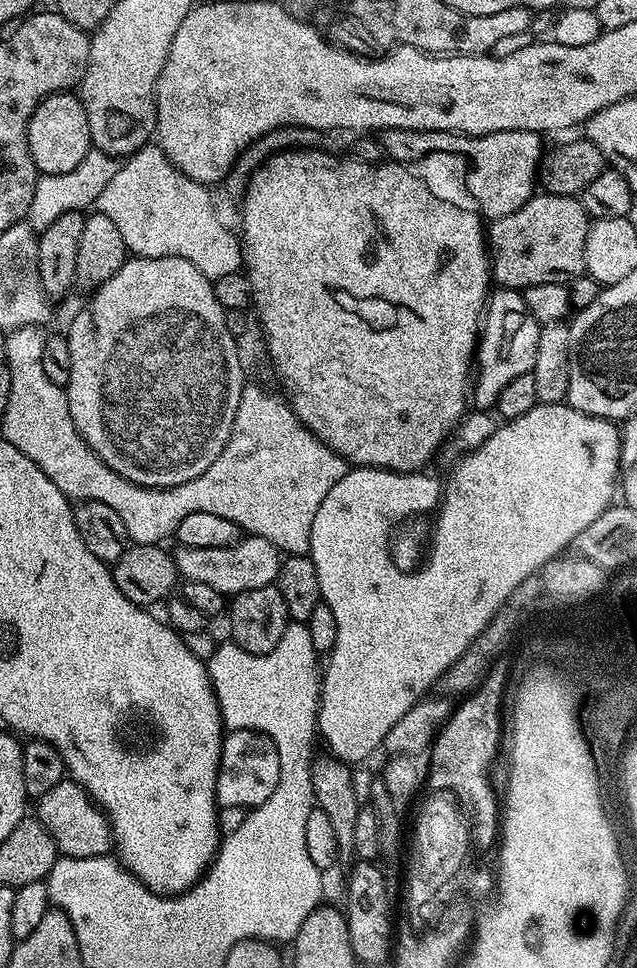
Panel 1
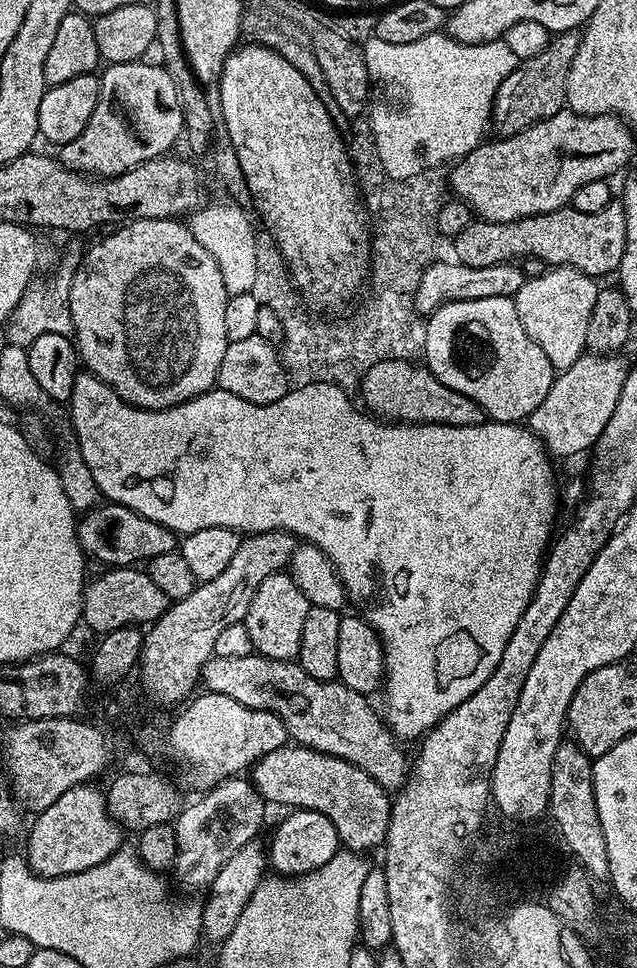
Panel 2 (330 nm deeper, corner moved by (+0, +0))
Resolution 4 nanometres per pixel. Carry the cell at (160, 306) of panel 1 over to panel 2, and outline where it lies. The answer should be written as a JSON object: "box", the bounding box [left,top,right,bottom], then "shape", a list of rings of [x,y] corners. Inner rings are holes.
{"box":[70,218,230,408],"shape":[[[173,218],[170,220],[132,220],[125,228],[120,228],[117,232],[109,234],[105,240],[100,240],[92,249],[85,251],[80,257],[80,265],[72,279],[70,286],[70,314],[74,322],[74,343],[79,359],[82,361],[83,367],[87,371],[93,372],[96,377],[102,382],[106,382],[118,393],[121,400],[127,404],[133,404],[136,408],[172,408],[175,404],[185,404],[188,400],[192,400],[196,396],[200,396],[203,392],[211,392],[217,387],[216,375],[218,374],[218,366],[222,366],[222,354],[226,354],[226,350],[230,346],[230,342],[226,338],[226,302],[228,301],[230,291],[226,286],[226,282],[222,282],[222,270],[218,270],[218,262],[214,262],[214,258],[210,258],[210,253],[203,248],[202,242],[198,242],[194,238],[191,227],[187,223],[181,222],[179,219]]]}

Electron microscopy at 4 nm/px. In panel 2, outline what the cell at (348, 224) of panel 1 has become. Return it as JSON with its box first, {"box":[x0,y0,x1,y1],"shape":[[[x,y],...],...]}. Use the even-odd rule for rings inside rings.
{"box":[218,42,368,297],"shape":[[[248,42],[245,48],[237,47],[228,55],[224,69],[221,72],[218,81],[218,87],[221,92],[222,104],[222,127],[228,132],[230,139],[233,140],[234,148],[238,154],[238,161],[241,162],[242,174],[245,176],[246,185],[252,195],[251,203],[256,212],[265,211],[266,218],[263,223],[270,223],[272,229],[281,236],[282,251],[287,251],[291,260],[298,266],[310,266],[313,274],[310,278],[312,289],[322,296],[344,297],[351,292],[357,291],[356,281],[361,279],[360,272],[368,266],[366,258],[366,249],[362,245],[362,236],[360,230],[360,220],[358,219],[358,206],[356,204],[356,188],[350,188],[350,174],[348,173],[348,164],[345,158],[345,139],[340,138],[340,132],[334,125],[328,124],[333,120],[333,113],[328,111],[324,105],[324,97],[320,96],[314,86],[302,74],[302,70],[292,65],[282,54],[278,54],[272,48],[265,48],[261,43]]]}

